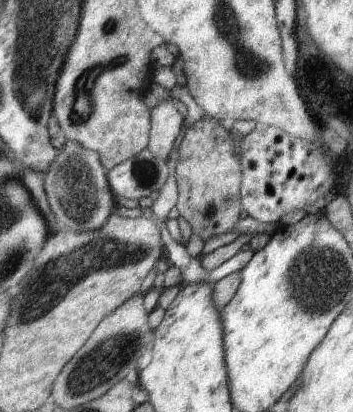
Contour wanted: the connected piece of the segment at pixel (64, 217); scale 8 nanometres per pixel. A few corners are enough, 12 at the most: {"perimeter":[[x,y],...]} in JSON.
{"perimeter":[[66,138],[44,190],[59,226],[96,231],[116,199],[98,151]]}

